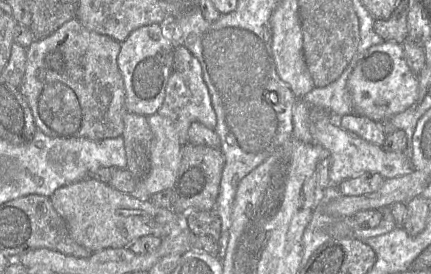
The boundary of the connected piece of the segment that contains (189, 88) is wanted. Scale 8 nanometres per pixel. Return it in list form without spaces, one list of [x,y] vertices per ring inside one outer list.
[[[181,44],[175,45],[172,73],[168,79],[163,104],[157,113],[169,118],[173,122],[182,146],[189,142],[188,130],[193,122],[202,123],[212,130],[216,128],[217,117],[211,103],[208,87],[203,79],[201,64],[199,60]]]

